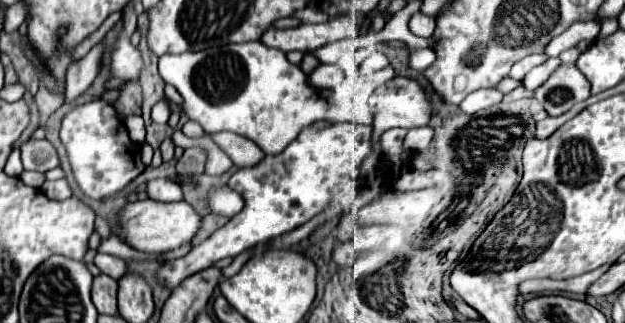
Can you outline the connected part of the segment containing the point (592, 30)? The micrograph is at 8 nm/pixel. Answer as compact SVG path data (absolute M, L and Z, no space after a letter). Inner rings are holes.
M592 20L590 22L576 22L566 32L552 38L548 42L548 46L544 48L544 54L546 56L558 56L560 52L576 46L580 40L594 40L598 36L598 32L600 32L600 24L596 24Z

